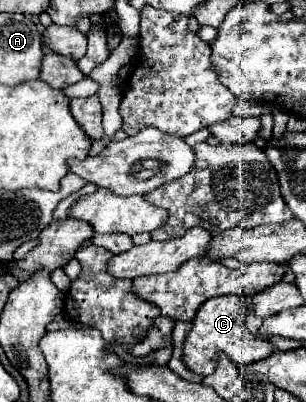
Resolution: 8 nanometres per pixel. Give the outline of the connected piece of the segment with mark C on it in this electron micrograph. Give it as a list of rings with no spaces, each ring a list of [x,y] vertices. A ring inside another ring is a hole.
[[[226,295],[226,297],[212,297],[198,309],[198,313],[192,321],[192,329],[184,339],[184,351],[182,351],[182,361],[190,371],[204,375],[204,377],[210,375],[214,371],[214,363],[220,353],[226,353],[238,367],[250,365],[254,361],[262,361],[266,355],[274,353],[272,343],[266,343],[264,339],[254,337],[246,329],[244,303],[246,303],[246,299],[240,299],[238,295],[236,297]]]

